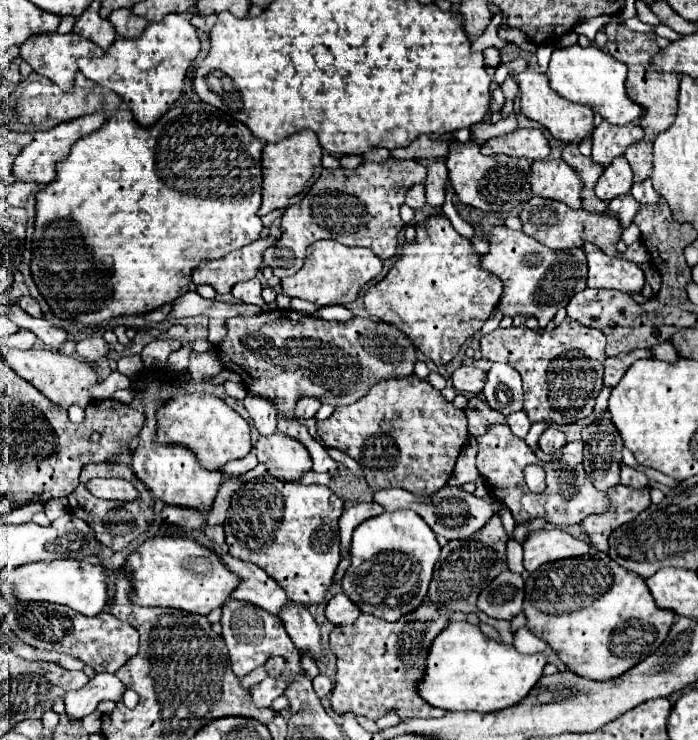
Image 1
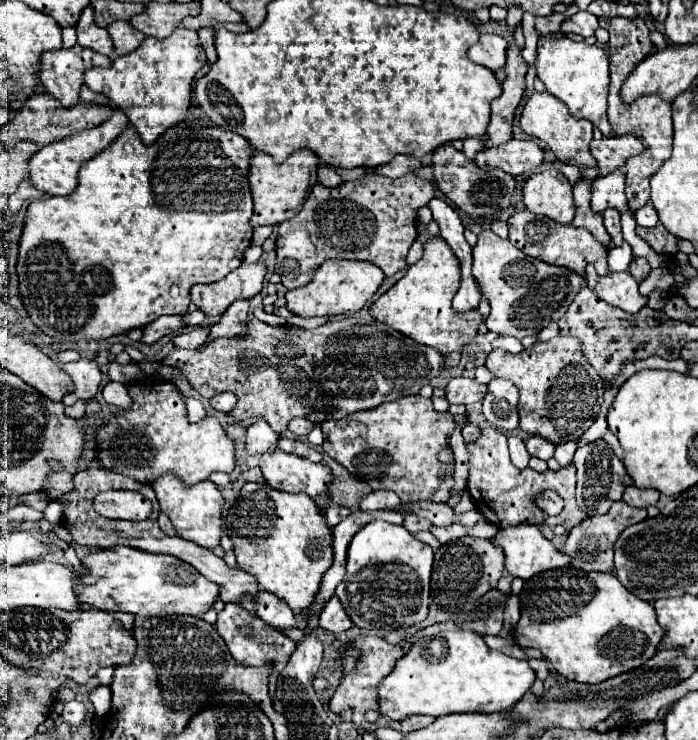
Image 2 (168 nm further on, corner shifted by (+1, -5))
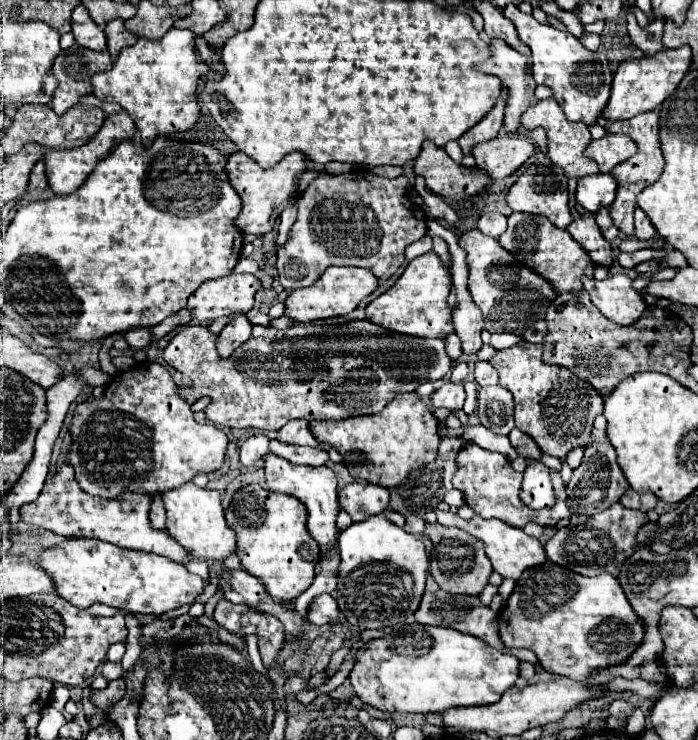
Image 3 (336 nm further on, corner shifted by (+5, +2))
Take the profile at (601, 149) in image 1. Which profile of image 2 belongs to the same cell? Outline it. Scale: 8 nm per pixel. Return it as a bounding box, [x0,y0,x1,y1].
[590,135,644,175]

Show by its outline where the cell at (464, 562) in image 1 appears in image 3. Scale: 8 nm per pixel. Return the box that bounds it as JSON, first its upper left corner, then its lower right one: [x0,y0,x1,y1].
[424,524,494,594]

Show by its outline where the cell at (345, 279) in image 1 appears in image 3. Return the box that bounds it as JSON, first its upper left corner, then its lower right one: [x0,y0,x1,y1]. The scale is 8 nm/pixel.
[286,266,378,322]

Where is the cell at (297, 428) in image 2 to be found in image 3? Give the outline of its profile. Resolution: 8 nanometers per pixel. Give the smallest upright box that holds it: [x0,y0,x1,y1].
[278,420,330,451]

